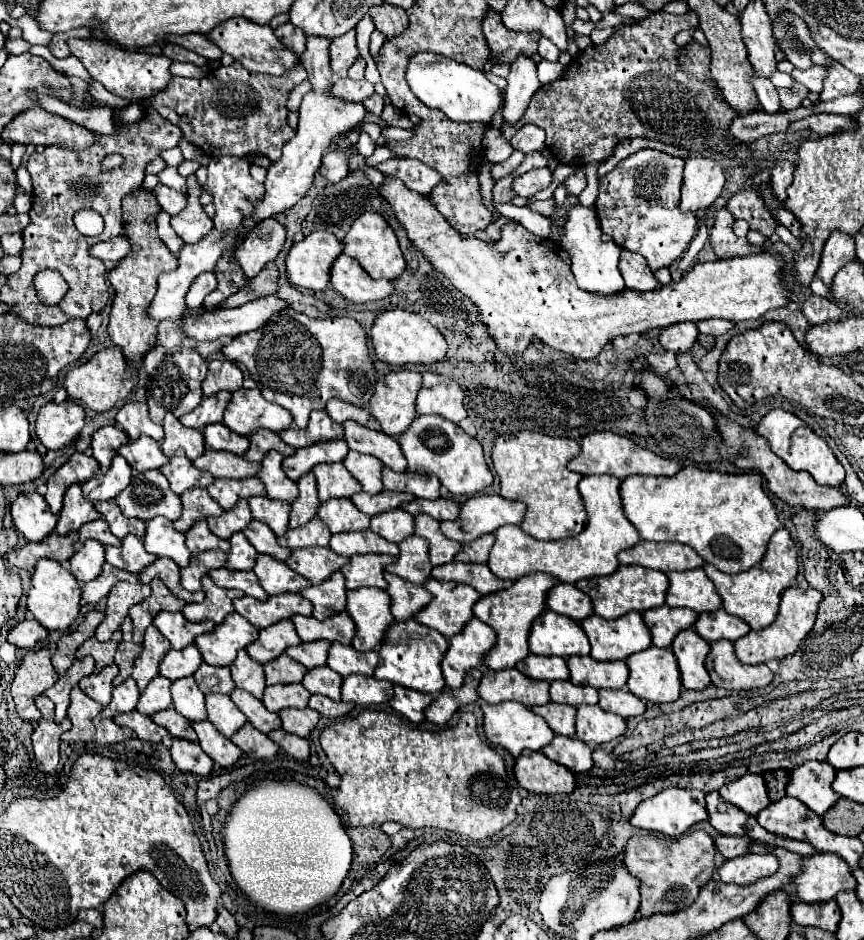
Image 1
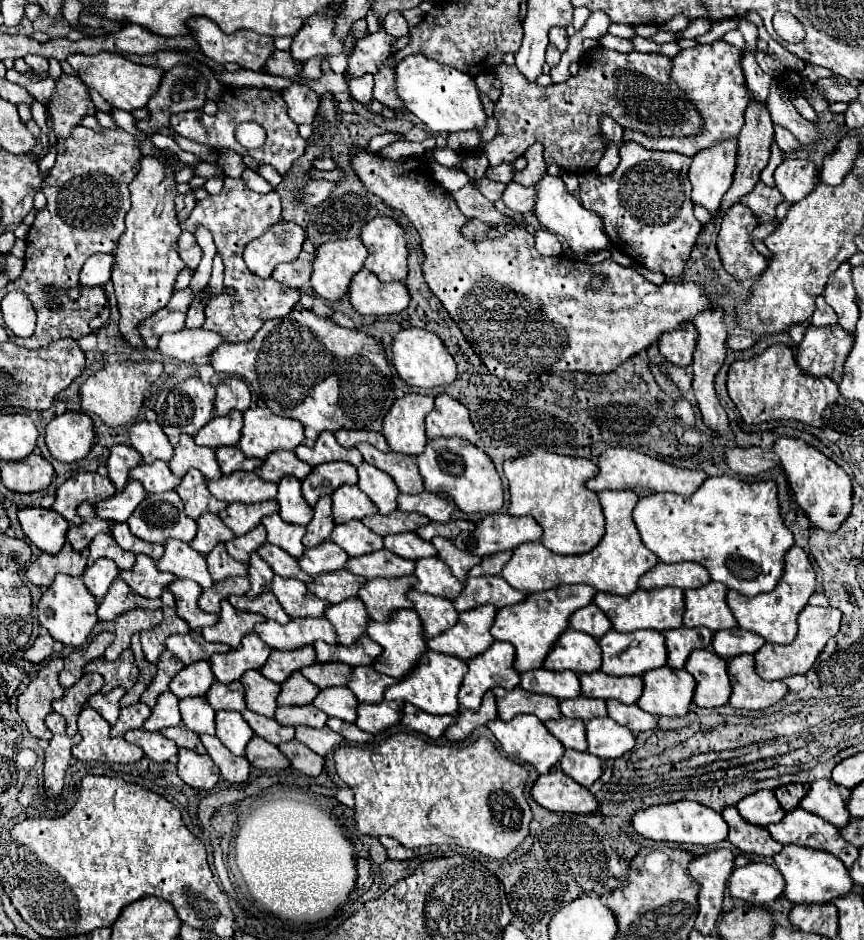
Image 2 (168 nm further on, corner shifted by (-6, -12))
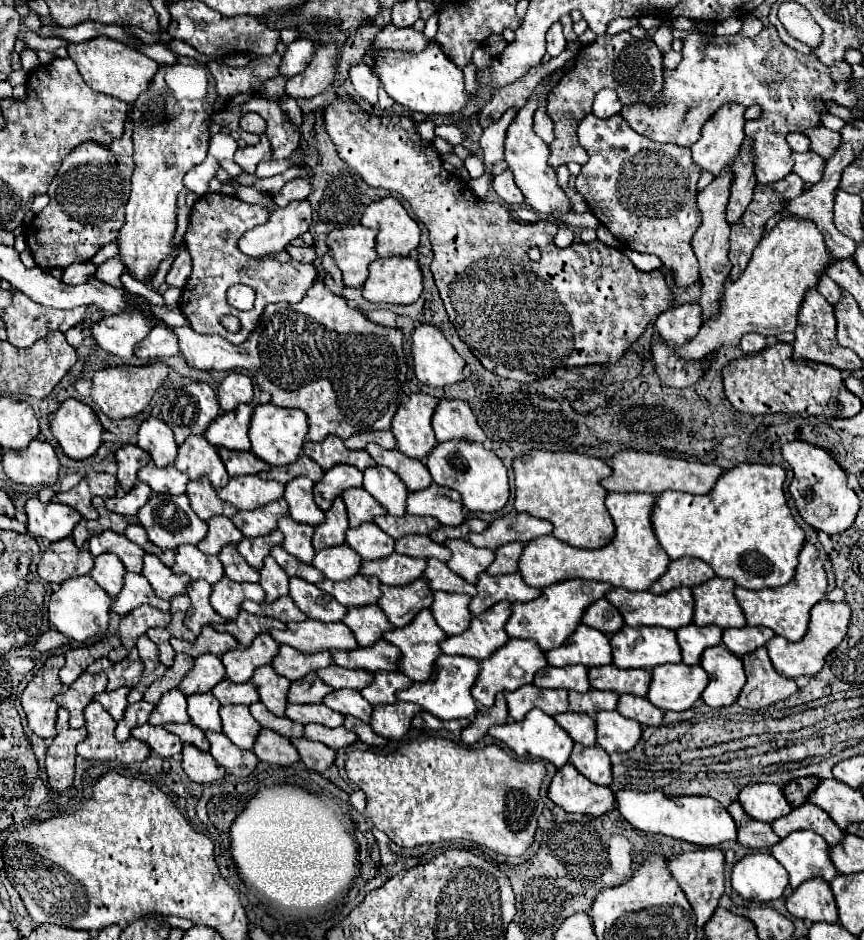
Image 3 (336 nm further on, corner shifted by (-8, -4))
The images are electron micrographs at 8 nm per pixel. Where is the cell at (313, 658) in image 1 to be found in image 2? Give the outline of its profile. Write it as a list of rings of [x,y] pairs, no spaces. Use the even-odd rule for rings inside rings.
[[[316,663],[312,667],[304,667],[302,675],[310,679],[320,689],[324,687],[346,687],[352,677],[352,667],[344,663]]]

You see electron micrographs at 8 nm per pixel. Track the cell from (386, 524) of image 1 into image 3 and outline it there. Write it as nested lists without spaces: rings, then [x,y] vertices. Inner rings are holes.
[[[404,535],[396,541],[396,553],[402,553],[402,555],[410,555],[410,557],[436,557],[436,559],[442,559],[442,561],[448,561],[450,559],[450,551],[440,545],[440,543],[434,543],[428,535]]]

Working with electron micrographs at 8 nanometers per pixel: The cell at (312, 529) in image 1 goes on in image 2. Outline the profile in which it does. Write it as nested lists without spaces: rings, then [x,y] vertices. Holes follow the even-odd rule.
[[[324,541],[320,547],[306,549],[298,563],[302,571],[306,571],[310,577],[316,577],[320,573],[334,573],[344,569],[346,561],[348,555],[342,551],[342,547],[332,541]]]

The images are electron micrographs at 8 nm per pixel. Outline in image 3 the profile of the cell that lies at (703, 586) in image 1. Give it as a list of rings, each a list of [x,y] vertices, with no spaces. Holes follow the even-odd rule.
[[[714,577],[692,587],[694,593],[694,623],[718,625],[720,629],[744,627],[744,613],[734,597],[734,581]]]

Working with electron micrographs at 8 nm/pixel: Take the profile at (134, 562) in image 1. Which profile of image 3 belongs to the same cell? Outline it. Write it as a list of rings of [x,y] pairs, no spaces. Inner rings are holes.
[[[150,553],[144,555],[142,575],[148,579],[156,597],[160,599],[170,599],[176,593],[186,593],[186,585],[190,583],[190,577],[174,575],[170,567],[166,567],[156,555]]]

